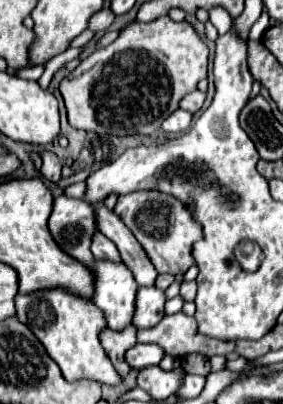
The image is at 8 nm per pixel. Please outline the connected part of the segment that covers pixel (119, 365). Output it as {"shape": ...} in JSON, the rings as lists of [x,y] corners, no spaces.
{"shape":[[[126,326],[120,332],[104,328],[100,332],[100,344],[106,350],[114,370],[120,376],[126,376],[130,372],[130,366],[124,362],[124,350],[128,350],[128,348],[132,348],[136,344],[136,328],[134,326]]]}

